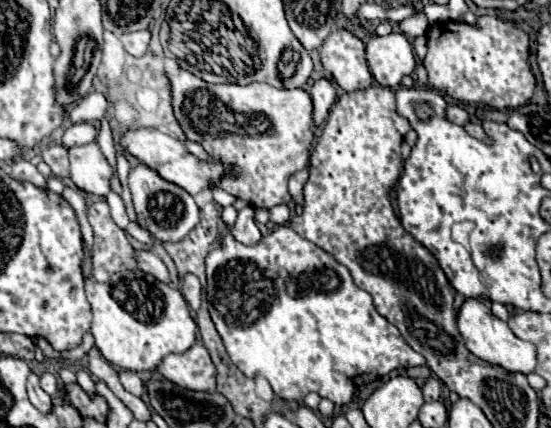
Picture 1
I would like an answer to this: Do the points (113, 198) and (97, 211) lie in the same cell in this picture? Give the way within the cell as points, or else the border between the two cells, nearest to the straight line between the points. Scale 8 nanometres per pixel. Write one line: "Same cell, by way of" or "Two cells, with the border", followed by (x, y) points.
Two cells, with the border (105, 198), (107, 200), (110, 209), (110, 214), (112, 215), (114, 222), (120, 228), (122, 228), (122, 230), (126, 231)

